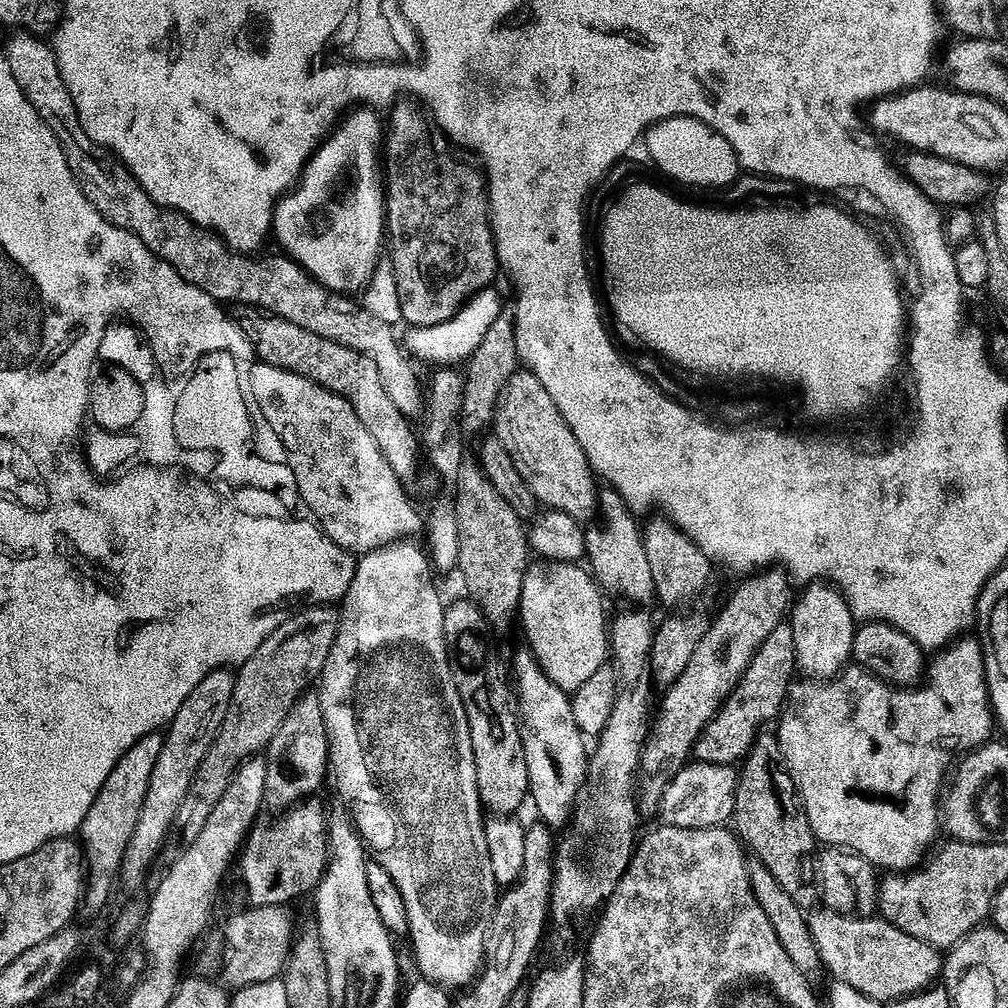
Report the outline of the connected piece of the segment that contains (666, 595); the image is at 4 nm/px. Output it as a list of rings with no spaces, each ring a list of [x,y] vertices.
[[[656,518],[652,525],[643,529],[647,561],[650,562],[651,573],[654,574],[654,586],[659,603],[668,608],[680,608],[700,596],[708,588],[708,575],[714,569],[713,561],[709,560],[697,544],[689,536],[684,535],[671,520]]]

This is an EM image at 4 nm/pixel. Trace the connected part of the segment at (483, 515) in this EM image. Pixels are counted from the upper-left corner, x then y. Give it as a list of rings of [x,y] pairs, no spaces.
[[[478,464],[473,468],[461,468],[454,493],[459,542],[457,569],[464,580],[465,595],[482,610],[495,633],[506,632],[519,617],[522,588],[532,564],[531,541],[525,521],[518,518],[506,498],[494,489],[494,484],[485,478]]]

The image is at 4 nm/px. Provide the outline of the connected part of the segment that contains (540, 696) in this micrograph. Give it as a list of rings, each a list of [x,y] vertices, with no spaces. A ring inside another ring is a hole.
[[[525,654],[525,656],[517,658],[516,672],[520,675],[520,681],[517,684],[515,681],[514,688],[518,693],[518,719],[522,725],[526,766],[530,774],[530,782],[528,783],[530,800],[533,805],[536,803],[536,808],[540,811],[539,819],[549,828],[553,830],[567,829],[590,776],[590,748],[584,745],[587,744],[586,737],[578,730],[578,722],[574,722],[572,696],[556,686],[547,677],[540,668],[540,663],[531,655]]]

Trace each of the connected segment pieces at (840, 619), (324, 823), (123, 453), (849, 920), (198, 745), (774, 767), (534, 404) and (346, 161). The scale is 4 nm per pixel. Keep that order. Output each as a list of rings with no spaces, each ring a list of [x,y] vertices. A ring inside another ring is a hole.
[[[813,582],[803,589],[800,601],[793,603],[790,608],[790,623],[794,630],[794,646],[796,647],[796,663],[801,673],[805,672],[805,677],[821,676],[821,681],[827,682],[840,675],[849,667],[852,660],[852,647],[856,637],[858,621],[848,609],[848,603],[843,595],[831,583]]]
[[[309,797],[290,808],[282,820],[276,824],[261,828],[255,827],[250,832],[242,852],[242,872],[253,907],[288,906],[296,898],[309,892],[313,893],[328,871],[331,859],[330,820],[327,820],[326,806],[321,797]]]
[[[148,376],[148,400],[146,400],[146,418],[140,418],[138,422],[138,438],[134,442],[134,434],[128,432],[130,436],[126,438],[112,438],[106,436],[106,434],[100,434],[100,432],[94,432],[92,438],[90,438],[90,454],[92,462],[90,464],[84,464],[86,470],[100,470],[100,472],[108,472],[110,468],[118,466],[120,462],[124,462],[126,458],[134,456],[134,454],[144,454],[148,456],[150,460],[154,462],[168,462],[176,456],[176,450],[160,450],[160,448],[168,448],[170,442],[174,440],[172,436],[172,430],[174,428],[180,428],[184,424],[172,424],[172,420],[180,420],[180,416],[172,416],[172,404],[176,404],[176,400],[180,400],[180,396],[183,395],[184,384],[186,381],[180,382],[180,380],[172,380],[172,382],[166,382],[162,384],[158,380],[158,376]],[[152,446],[152,448],[148,448]],[[108,450],[108,452],[106,452]]]
[[[820,910],[816,917],[813,915],[809,919],[808,925],[814,942],[818,946],[818,954],[822,958],[827,975],[833,976],[833,981],[858,990],[866,998],[877,1000],[881,1006],[891,1005],[908,996],[916,996],[919,992],[927,992],[941,979],[946,968],[946,960],[941,949],[898,930],[889,920],[883,918],[843,916],[841,912]]]
[[[231,671],[212,672],[197,688],[193,688],[190,695],[184,697],[184,705],[178,710],[164,736],[162,754],[158,754],[158,766],[154,766],[154,778],[150,778],[150,790],[146,794],[138,826],[132,835],[135,851],[144,853],[154,836],[169,837],[179,807],[182,806],[187,791],[190,790],[195,772],[206,758],[215,735],[226,719],[231,696],[234,694],[235,680],[236,677]]]
[[[768,735],[757,736],[755,747],[743,761],[736,790],[734,828],[739,839],[751,851],[752,848],[756,851],[755,859],[764,864],[784,888],[796,890],[800,884],[800,863],[812,851],[817,851],[818,841],[798,799],[796,783],[788,772],[777,737]]]
[[[520,370],[509,381],[496,413],[494,436],[510,450],[510,458],[514,458],[526,486],[534,490],[545,509],[570,514],[570,518],[581,522],[597,515],[598,477],[582,446],[578,446],[578,438],[566,426],[566,418],[554,406],[554,398],[546,394],[546,386],[538,382],[534,373]]]
[[[372,110],[353,111],[309,160],[298,187],[289,191],[276,206],[274,236],[305,268],[301,269],[332,294],[348,292],[351,288],[363,289],[369,283],[368,275],[380,252],[380,243],[386,240],[386,192],[381,177],[376,177],[376,159],[379,161],[382,156],[382,140],[378,136],[382,120],[376,116],[379,115]]]

